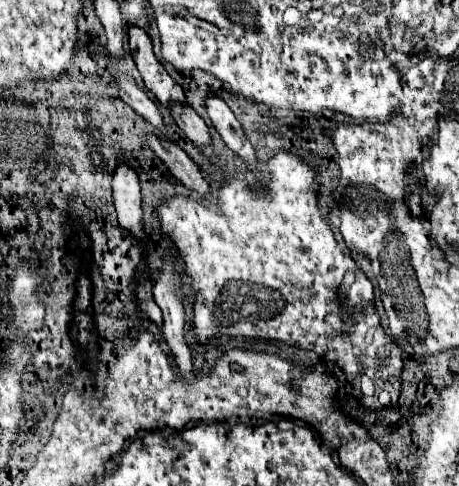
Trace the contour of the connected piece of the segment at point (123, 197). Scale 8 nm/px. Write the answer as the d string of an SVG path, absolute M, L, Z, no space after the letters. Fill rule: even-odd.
M119 165L113 175L113 201L119 225L145 243L141 227L141 193L137 173L129 165Z

